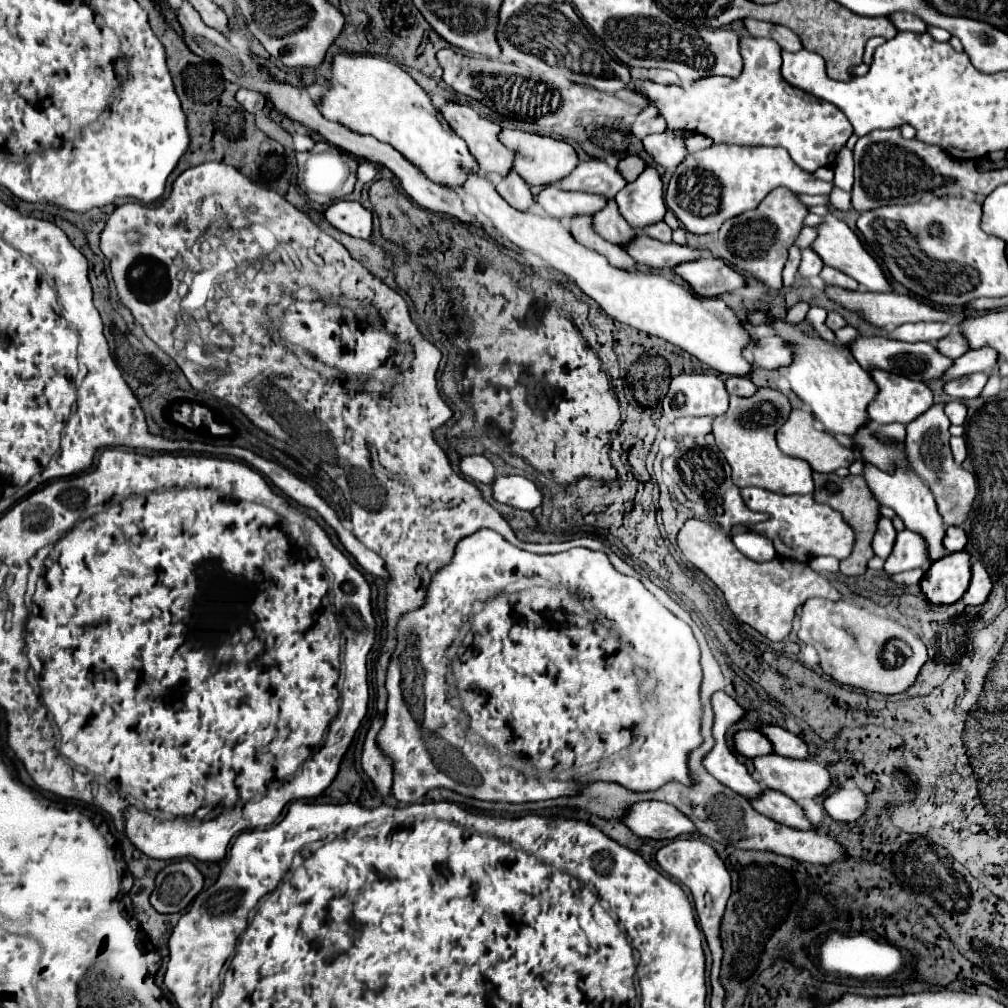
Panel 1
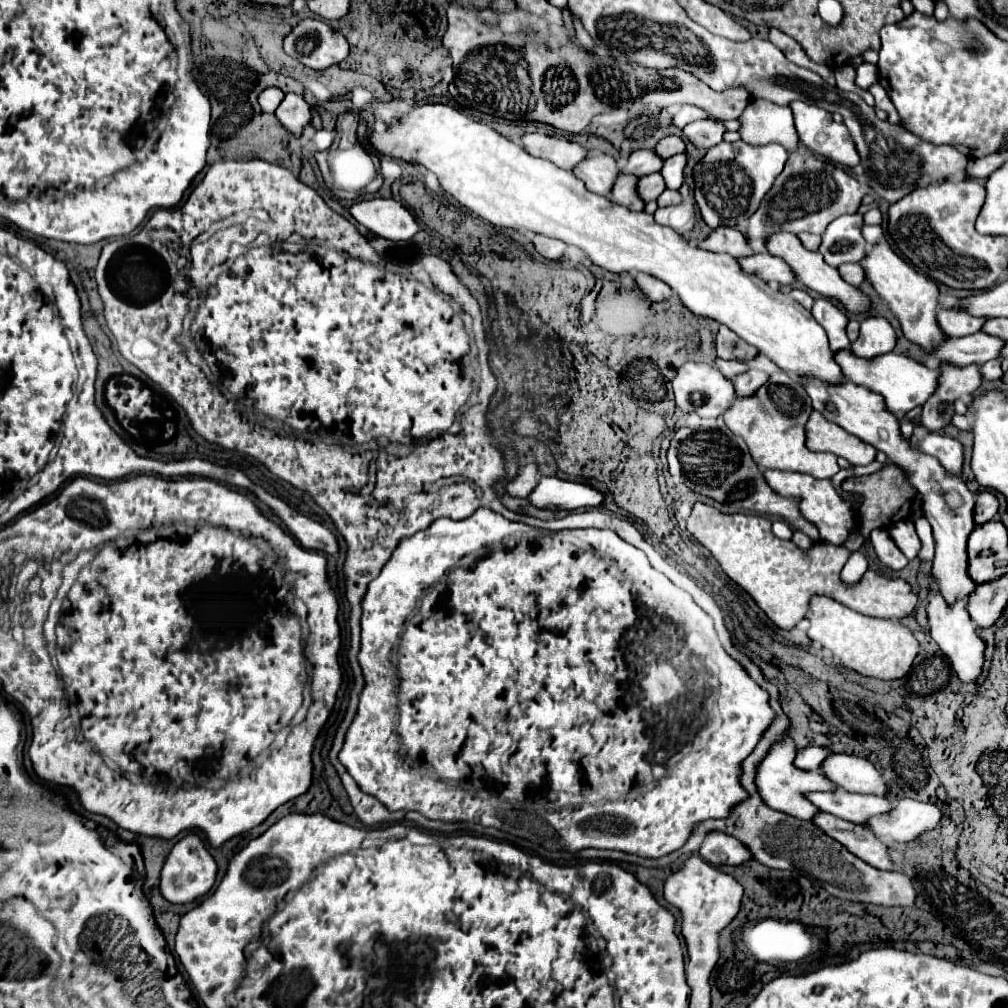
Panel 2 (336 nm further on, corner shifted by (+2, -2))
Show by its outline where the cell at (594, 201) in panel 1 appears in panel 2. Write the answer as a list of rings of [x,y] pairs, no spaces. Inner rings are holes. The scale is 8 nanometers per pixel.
[[[659,173],[655,175],[645,175],[641,179],[637,179],[637,195],[649,203],[649,201],[655,201],[657,195],[661,195],[665,191],[665,185],[663,185],[663,179]]]

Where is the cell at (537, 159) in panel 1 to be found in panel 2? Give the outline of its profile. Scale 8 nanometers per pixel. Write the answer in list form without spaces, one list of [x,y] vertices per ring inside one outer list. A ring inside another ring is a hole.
[[[589,151],[589,155],[571,169],[573,175],[583,179],[585,187],[597,195],[609,195],[613,179],[619,175],[619,167],[611,155]]]

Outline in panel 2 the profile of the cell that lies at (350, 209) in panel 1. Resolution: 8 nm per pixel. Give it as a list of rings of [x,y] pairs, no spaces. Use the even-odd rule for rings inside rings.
[[[395,199],[361,201],[351,205],[349,213],[371,233],[389,241],[407,241],[419,231],[415,217]]]

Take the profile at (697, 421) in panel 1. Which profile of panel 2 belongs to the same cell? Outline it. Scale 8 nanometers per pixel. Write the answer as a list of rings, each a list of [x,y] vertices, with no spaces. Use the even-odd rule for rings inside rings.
[[[749,369],[747,373],[743,375],[737,375],[733,379],[733,385],[735,385],[735,393],[737,397],[749,397],[753,395],[753,391],[757,391],[765,381],[767,381],[767,373],[759,371],[759,369]]]

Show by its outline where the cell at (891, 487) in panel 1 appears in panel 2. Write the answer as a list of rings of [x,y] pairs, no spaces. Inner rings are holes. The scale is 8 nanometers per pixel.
[[[929,571],[927,575],[929,581],[929,605],[927,605],[927,617],[929,617],[929,633],[933,637],[933,641],[941,647],[941,651],[951,659],[955,673],[959,675],[959,679],[963,683],[969,683],[973,679],[977,679],[981,675],[981,667],[983,667],[983,649],[985,643],[977,637],[975,633],[975,623],[971,621],[969,613],[967,613],[967,599],[959,599],[953,605],[949,605],[943,597],[941,591],[937,589],[937,581],[933,577],[933,573]]]

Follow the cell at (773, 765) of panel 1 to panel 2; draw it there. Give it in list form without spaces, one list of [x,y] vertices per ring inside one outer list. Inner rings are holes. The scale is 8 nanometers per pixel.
[[[841,789],[833,791],[815,791],[805,795],[817,809],[837,815],[841,819],[853,821],[853,823],[865,823],[865,819],[873,815],[881,815],[891,811],[891,803],[885,797],[879,795],[861,795],[861,793],[849,793]]]

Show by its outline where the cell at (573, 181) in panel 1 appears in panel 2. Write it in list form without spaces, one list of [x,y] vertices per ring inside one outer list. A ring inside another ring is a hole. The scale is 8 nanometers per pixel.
[[[639,149],[633,151],[627,165],[621,169],[623,175],[635,175],[635,177],[643,177],[643,175],[651,175],[657,173],[661,169],[661,161],[657,159],[657,155],[653,155],[653,149]]]

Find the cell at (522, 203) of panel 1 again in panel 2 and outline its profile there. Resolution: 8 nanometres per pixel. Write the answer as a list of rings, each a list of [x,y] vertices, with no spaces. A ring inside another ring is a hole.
[[[533,235],[533,245],[537,249],[537,253],[541,253],[543,257],[547,259],[559,259],[565,251],[565,243],[563,241],[557,241],[557,239],[551,239],[547,235]]]

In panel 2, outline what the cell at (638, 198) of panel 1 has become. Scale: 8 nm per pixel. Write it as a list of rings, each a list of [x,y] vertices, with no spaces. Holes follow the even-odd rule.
[[[685,153],[681,155],[673,155],[669,159],[665,159],[663,167],[661,167],[661,177],[665,181],[667,189],[679,189],[683,185],[683,167],[685,167]]]

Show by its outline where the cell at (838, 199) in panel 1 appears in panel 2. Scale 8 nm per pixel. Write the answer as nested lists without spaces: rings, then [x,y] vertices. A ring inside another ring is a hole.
[[[757,99],[745,107],[739,123],[741,141],[749,145],[779,143],[789,153],[799,151],[799,135],[793,125],[793,115],[789,107],[779,107],[775,103]]]

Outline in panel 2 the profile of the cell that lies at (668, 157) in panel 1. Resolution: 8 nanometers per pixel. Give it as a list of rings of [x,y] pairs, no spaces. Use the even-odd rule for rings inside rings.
[[[693,121],[683,127],[683,135],[697,147],[697,149],[709,149],[723,141],[725,127],[717,121]]]

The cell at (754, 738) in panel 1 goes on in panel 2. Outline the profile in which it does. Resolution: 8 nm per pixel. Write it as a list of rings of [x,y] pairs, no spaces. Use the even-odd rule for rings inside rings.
[[[803,747],[797,749],[797,757],[793,761],[795,767],[803,769],[803,771],[815,771],[821,765],[821,759],[825,759],[825,755],[829,755],[829,749],[823,747]]]

